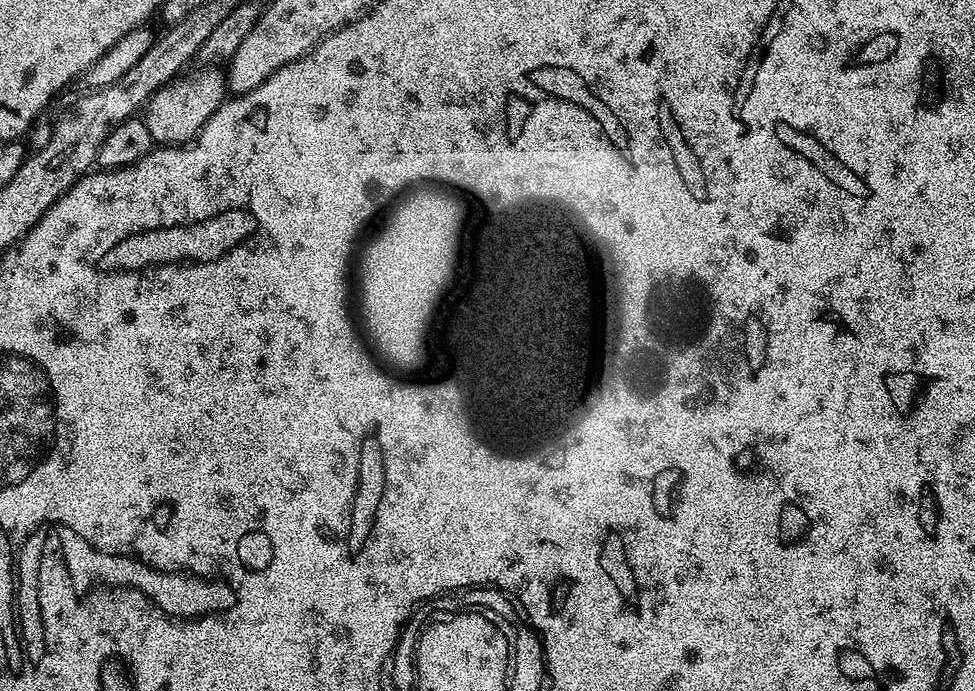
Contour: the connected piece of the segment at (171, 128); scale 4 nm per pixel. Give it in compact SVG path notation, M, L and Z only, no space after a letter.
M216 66L189 67L175 79L161 85L152 93L142 108L142 118L146 122L146 130L150 130L153 141L160 146L179 146L195 140L200 127L218 110L218 106L226 99L226 76Z

